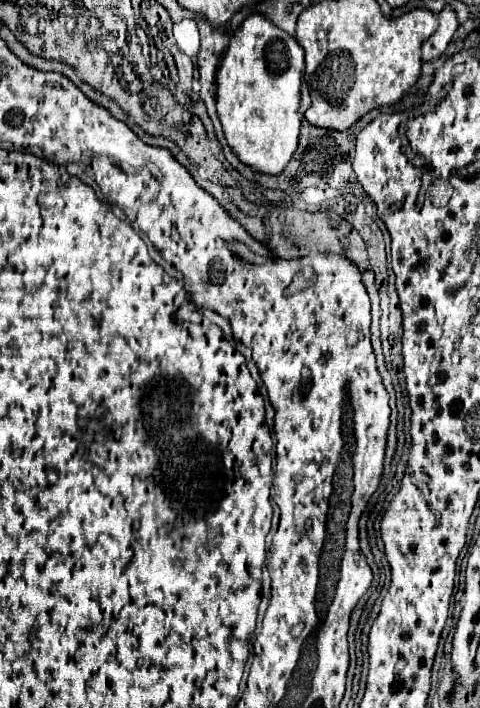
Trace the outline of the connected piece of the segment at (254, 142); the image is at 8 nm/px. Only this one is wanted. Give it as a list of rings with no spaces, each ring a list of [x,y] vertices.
[[[262,13],[246,17],[230,39],[216,73],[216,109],[228,145],[254,171],[278,175],[294,155],[304,119],[300,109],[302,75],[304,51],[298,41]]]

